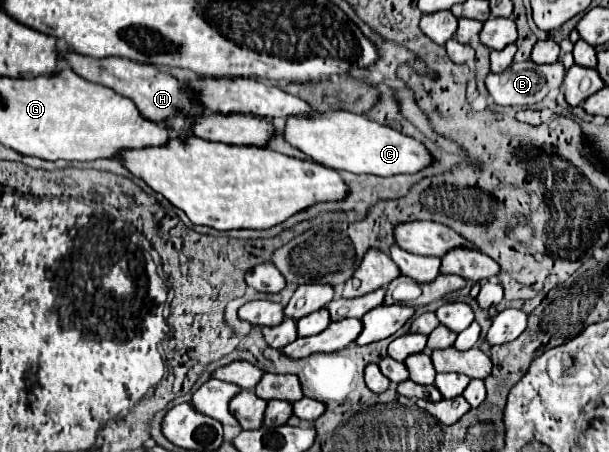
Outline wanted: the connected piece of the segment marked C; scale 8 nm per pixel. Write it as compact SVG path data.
M349 111L317 113L311 117L287 117L285 139L325 167L359 175L367 173L377 177L393 177L401 173L417 173L435 161L427 147L417 139L403 135L393 127L379 125L365 115L355 115Z

